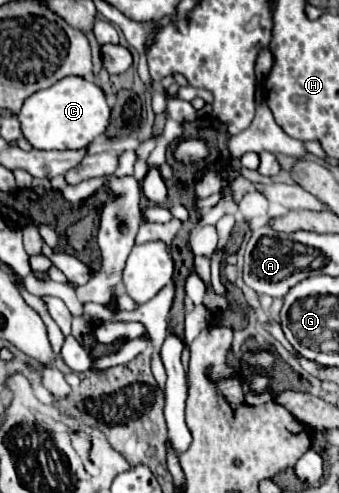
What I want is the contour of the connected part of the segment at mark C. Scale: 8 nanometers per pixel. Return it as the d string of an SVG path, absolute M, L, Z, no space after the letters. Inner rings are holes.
M66 77L48 89L36 91L22 105L18 119L22 123L22 133L36 149L78 149L90 145L98 135L102 135L110 121L110 107L106 103L104 91L84 77Z

